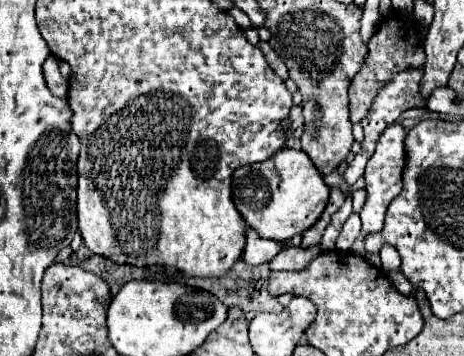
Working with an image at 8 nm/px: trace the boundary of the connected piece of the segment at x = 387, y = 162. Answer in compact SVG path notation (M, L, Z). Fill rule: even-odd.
M390 123L390 125L386 125L384 133L380 135L380 139L376 143L376 151L370 157L370 161L366 165L366 173L364 173L366 191L368 191L368 203L360 211L362 233L360 233L360 239L354 243L352 253L358 253L358 255L364 253L364 251L360 251L360 243L362 243L364 235L368 235L372 231L380 231L380 227L384 223L384 215L386 215L388 205L392 203L392 199L396 199L396 195L402 193L402 187L404 187L402 175L404 175L404 167L406 167L406 143L404 141L406 141L406 129L404 129L404 125Z

